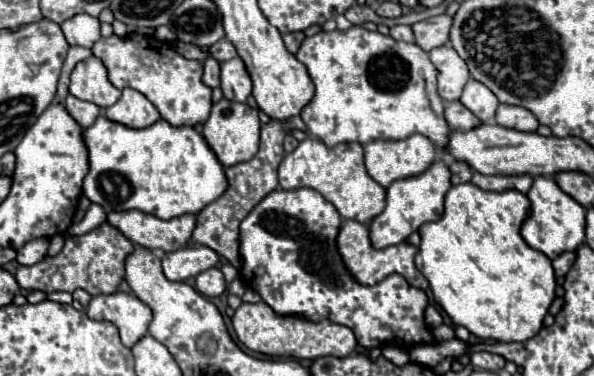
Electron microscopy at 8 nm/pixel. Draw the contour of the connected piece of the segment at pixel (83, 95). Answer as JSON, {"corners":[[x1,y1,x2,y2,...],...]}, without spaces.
{"corners":[[96,56,76,64,70,76,68,92,80,100,98,104,102,110,116,104,120,98,120,90,108,82,106,66]]}

